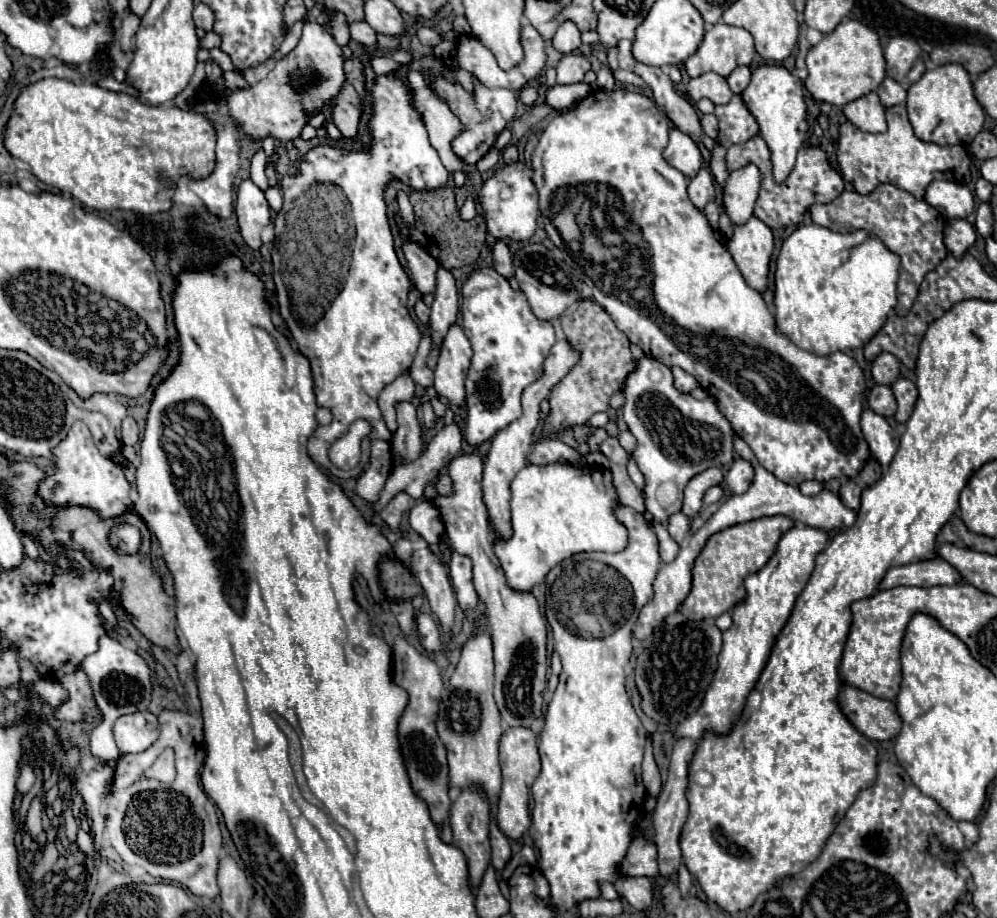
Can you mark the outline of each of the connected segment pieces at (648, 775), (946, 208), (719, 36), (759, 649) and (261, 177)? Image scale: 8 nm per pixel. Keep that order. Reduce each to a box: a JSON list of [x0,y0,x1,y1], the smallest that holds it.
[[642,734,662,798],[925,180,975,218],[685,22,753,78],[675,524,829,740],[251,148,267,190]]

